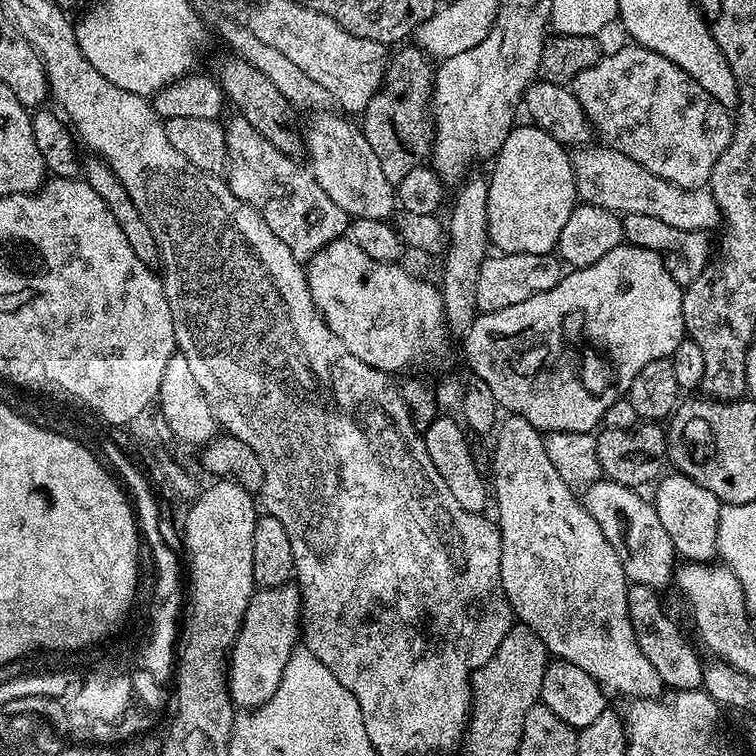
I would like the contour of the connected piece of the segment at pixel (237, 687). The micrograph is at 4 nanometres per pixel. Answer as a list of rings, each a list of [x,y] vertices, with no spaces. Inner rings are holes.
[[[289,582],[277,588],[260,588],[256,590],[245,612],[244,621],[237,632],[230,655],[227,657],[228,692],[232,696],[232,703],[237,709],[251,710],[260,708],[274,694],[278,682],[282,680],[282,670],[290,658],[290,654],[297,647],[302,636],[302,605],[300,589],[295,583]]]

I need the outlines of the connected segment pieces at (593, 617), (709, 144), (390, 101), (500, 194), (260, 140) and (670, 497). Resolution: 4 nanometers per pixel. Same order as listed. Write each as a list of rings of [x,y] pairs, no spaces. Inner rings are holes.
[[[509,416],[496,432],[498,438],[492,456],[492,496],[494,506],[497,506],[496,525],[500,529],[502,546],[500,581],[513,615],[542,638],[549,655],[586,671],[609,693],[621,692],[627,698],[638,700],[659,697],[665,691],[664,683],[634,638],[629,616],[630,581],[617,551],[610,546],[593,516],[585,511],[575,491],[562,481],[551,465],[543,433],[526,417]]]
[[[631,46],[620,48],[617,52],[601,55],[600,60],[590,70],[582,70],[572,81],[570,87],[582,110],[588,115],[595,135],[601,136],[607,147],[615,152],[626,154],[626,158],[634,158],[650,174],[658,174],[658,178],[666,178],[666,182],[677,184],[683,188],[703,188],[708,183],[714,170],[714,162],[726,150],[732,141],[734,120],[729,109],[717,102],[686,70],[674,66],[670,58],[662,58],[649,48]]]
[[[409,46],[401,47],[396,57],[386,66],[386,79],[384,85],[374,94],[374,98],[365,106],[362,119],[362,129],[366,136],[366,141],[370,142],[371,149],[378,157],[382,166],[383,173],[386,174],[388,182],[399,186],[402,178],[410,174],[410,170],[421,167],[429,159],[432,151],[432,142],[434,139],[434,124],[430,119],[430,101],[432,99],[432,90],[434,87],[434,64],[427,52],[422,48]]]
[[[535,126],[513,127],[506,142],[502,142],[500,153],[491,165],[488,181],[488,238],[491,247],[500,254],[549,254],[559,245],[562,226],[576,208],[578,197],[574,170],[569,149],[558,143],[546,130]]]
[[[239,114],[227,121],[225,132],[228,188],[240,201],[262,214],[266,226],[282,239],[296,260],[311,260],[318,250],[347,233],[350,217],[332,202],[303,163],[300,165],[295,157],[282,154]]]
[[[664,474],[659,477],[655,485],[657,488],[654,503],[662,527],[666,530],[666,534],[670,534],[670,542],[674,542],[677,557],[694,564],[715,561],[718,556],[716,543],[718,542],[721,500],[688,476],[671,475]]]

